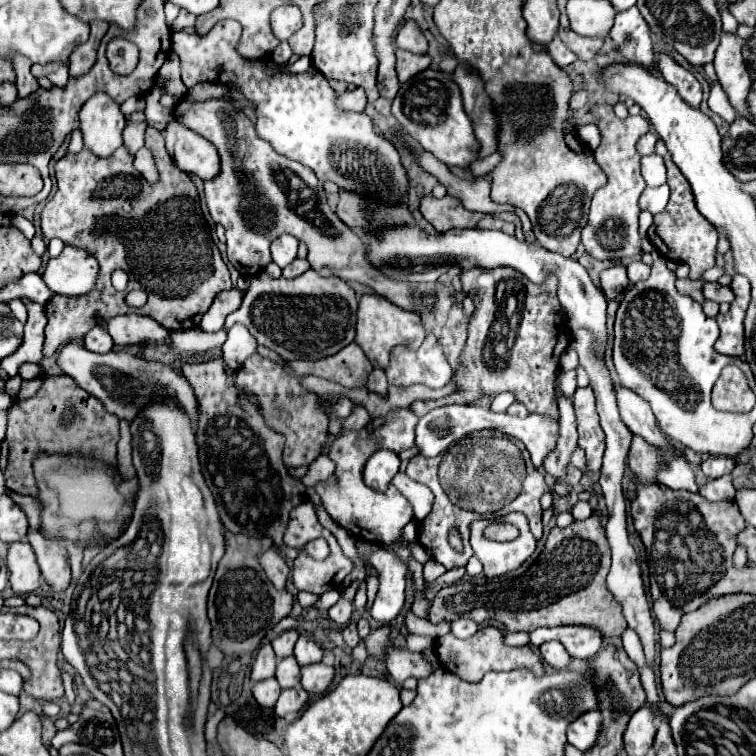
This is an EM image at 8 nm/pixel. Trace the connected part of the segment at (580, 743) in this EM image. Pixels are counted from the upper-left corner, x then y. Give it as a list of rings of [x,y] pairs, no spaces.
[[[586,712],[568,726],[568,742],[580,752],[586,752],[588,748],[592,748],[592,744],[596,744],[600,728],[602,728],[600,712]]]

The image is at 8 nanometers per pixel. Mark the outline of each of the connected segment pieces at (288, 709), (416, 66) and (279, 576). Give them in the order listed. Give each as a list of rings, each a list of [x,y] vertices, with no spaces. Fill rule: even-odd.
[[[296,686],[296,688],[290,688],[290,690],[282,690],[276,706],[274,706],[274,712],[278,716],[286,716],[286,714],[292,714],[292,712],[300,712],[304,708],[308,700],[308,692],[302,688],[302,686]]]
[[[396,50],[396,74],[400,82],[410,80],[414,74],[426,70],[430,66],[428,54],[412,54],[406,50]]]
[[[270,548],[270,550],[262,552],[262,554],[258,556],[258,560],[260,560],[260,566],[264,568],[268,580],[272,580],[272,584],[274,584],[278,590],[282,590],[282,588],[286,586],[286,576],[290,574],[290,568],[286,566],[284,558],[282,558],[274,548]]]

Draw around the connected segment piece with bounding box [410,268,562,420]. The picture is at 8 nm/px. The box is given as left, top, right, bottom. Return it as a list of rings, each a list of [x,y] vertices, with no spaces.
[[[472,268],[472,270],[462,270],[460,280],[462,280],[466,294],[476,304],[476,310],[468,326],[468,344],[462,352],[462,368],[452,376],[460,392],[450,394],[440,400],[416,400],[410,408],[418,416],[424,416],[434,406],[470,404],[482,396],[500,394],[504,390],[514,390],[518,402],[522,402],[530,412],[558,420],[559,409],[554,400],[554,380],[558,374],[558,358],[560,358],[558,336],[560,336],[560,326],[562,326],[562,308],[556,296],[556,278],[548,278],[544,284],[532,284],[530,280],[526,280],[522,274],[518,274],[512,268],[494,268],[494,270]]]

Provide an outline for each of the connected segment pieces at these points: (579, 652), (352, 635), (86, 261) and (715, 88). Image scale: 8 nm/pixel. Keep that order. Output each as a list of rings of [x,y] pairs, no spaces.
[[[558,626],[558,628],[536,628],[530,634],[530,644],[542,646],[548,640],[558,640],[576,658],[594,658],[602,646],[602,636],[590,626]]]
[[[354,622],[348,624],[348,626],[342,630],[342,634],[344,634],[344,642],[346,642],[350,648],[354,648],[354,646],[360,642],[360,636],[358,636],[358,630],[356,630],[356,624],[354,624]]]
[[[66,246],[58,258],[50,258],[42,272],[44,284],[52,294],[86,296],[96,288],[98,262],[86,250]]]
[[[712,84],[710,88],[710,98],[708,98],[708,106],[712,112],[716,112],[722,120],[726,120],[728,124],[732,124],[736,120],[736,112],[730,106],[730,100],[726,96],[726,92],[720,88],[720,84]]]

